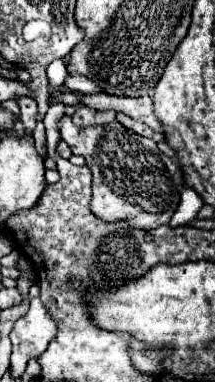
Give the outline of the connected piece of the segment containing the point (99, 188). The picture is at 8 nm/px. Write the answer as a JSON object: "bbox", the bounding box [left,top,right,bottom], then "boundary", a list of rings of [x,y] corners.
{"bbox":[58,114,184,230],"boundary":[[[68,114],[58,120],[58,130],[72,152],[82,154],[88,168],[92,170],[94,180],[90,210],[98,218],[106,222],[126,220],[130,226],[144,230],[158,228],[170,222],[180,202],[184,176],[180,166],[172,158],[162,154],[152,138],[134,134],[120,122],[102,126],[74,126]]]}

